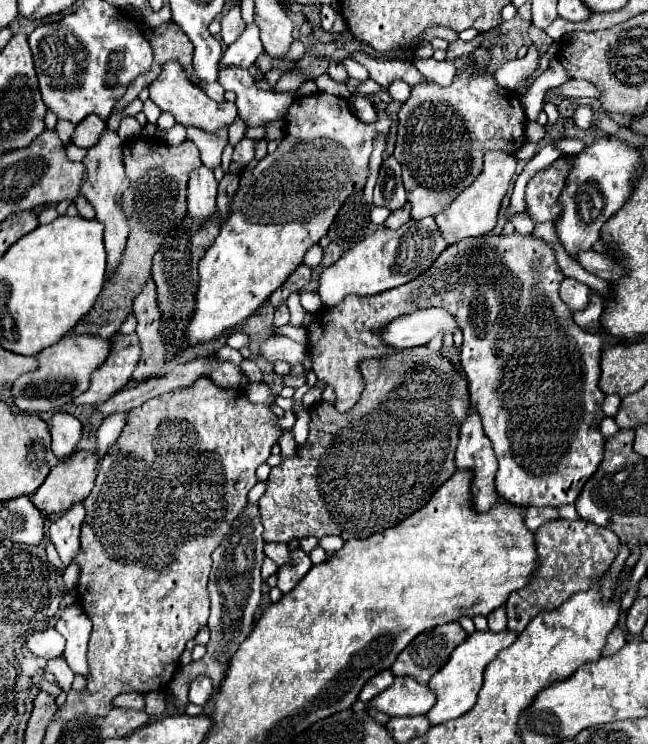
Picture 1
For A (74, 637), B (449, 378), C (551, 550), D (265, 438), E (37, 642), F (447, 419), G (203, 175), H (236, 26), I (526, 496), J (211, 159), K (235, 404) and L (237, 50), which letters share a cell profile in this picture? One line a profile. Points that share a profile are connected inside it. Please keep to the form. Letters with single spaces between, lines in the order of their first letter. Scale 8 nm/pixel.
A
B F
C
D K
E
G
H
I
J
L

